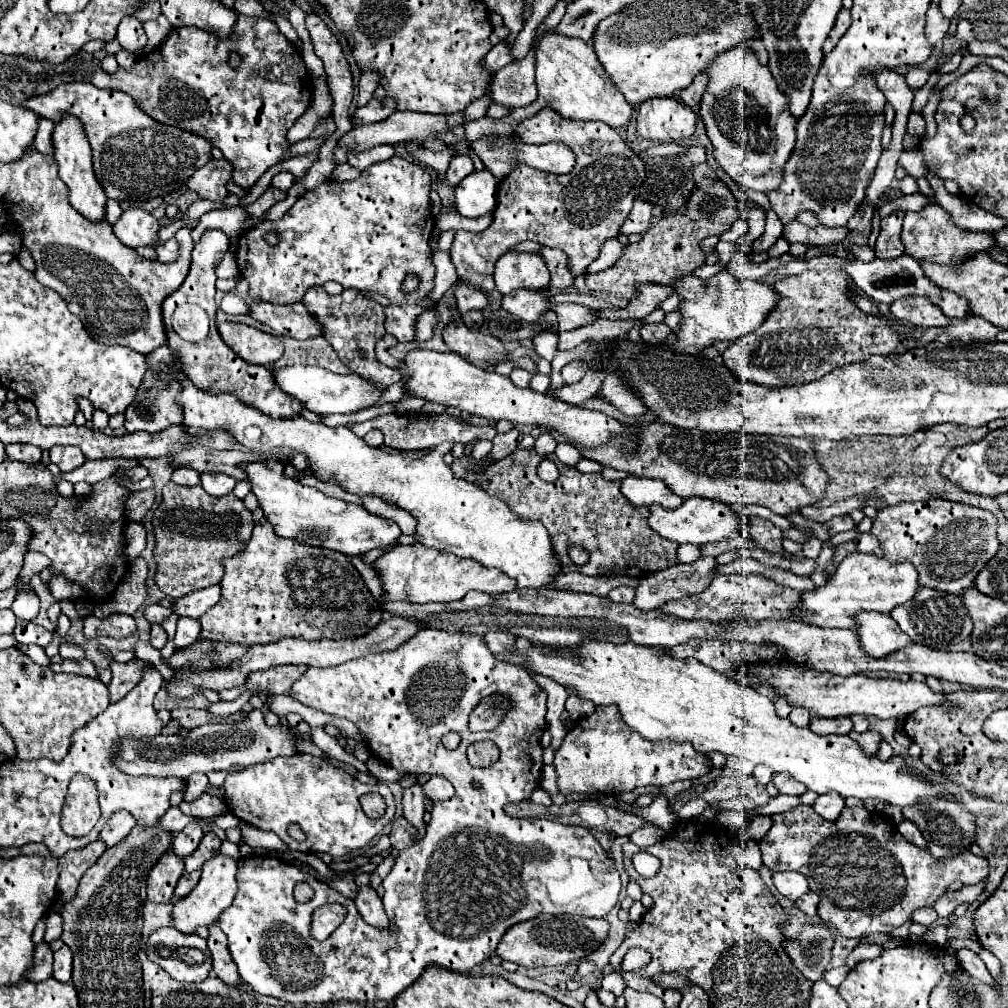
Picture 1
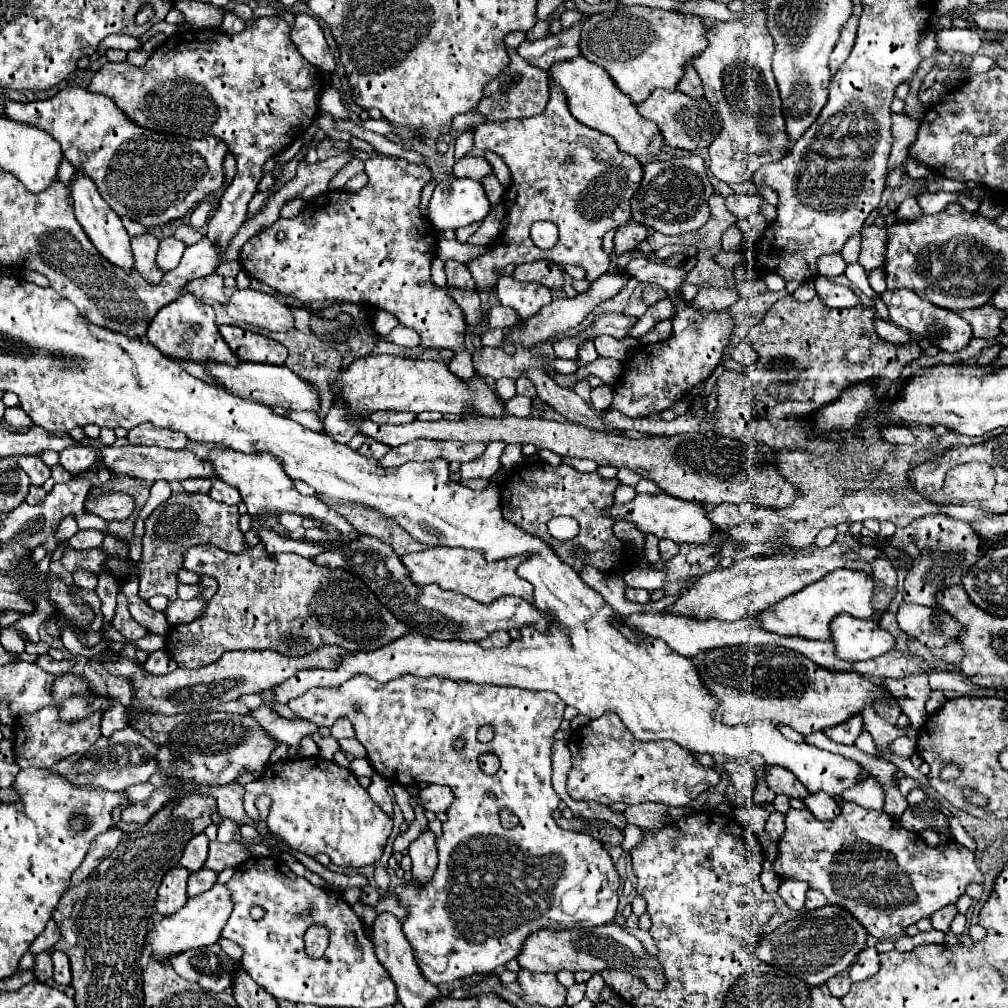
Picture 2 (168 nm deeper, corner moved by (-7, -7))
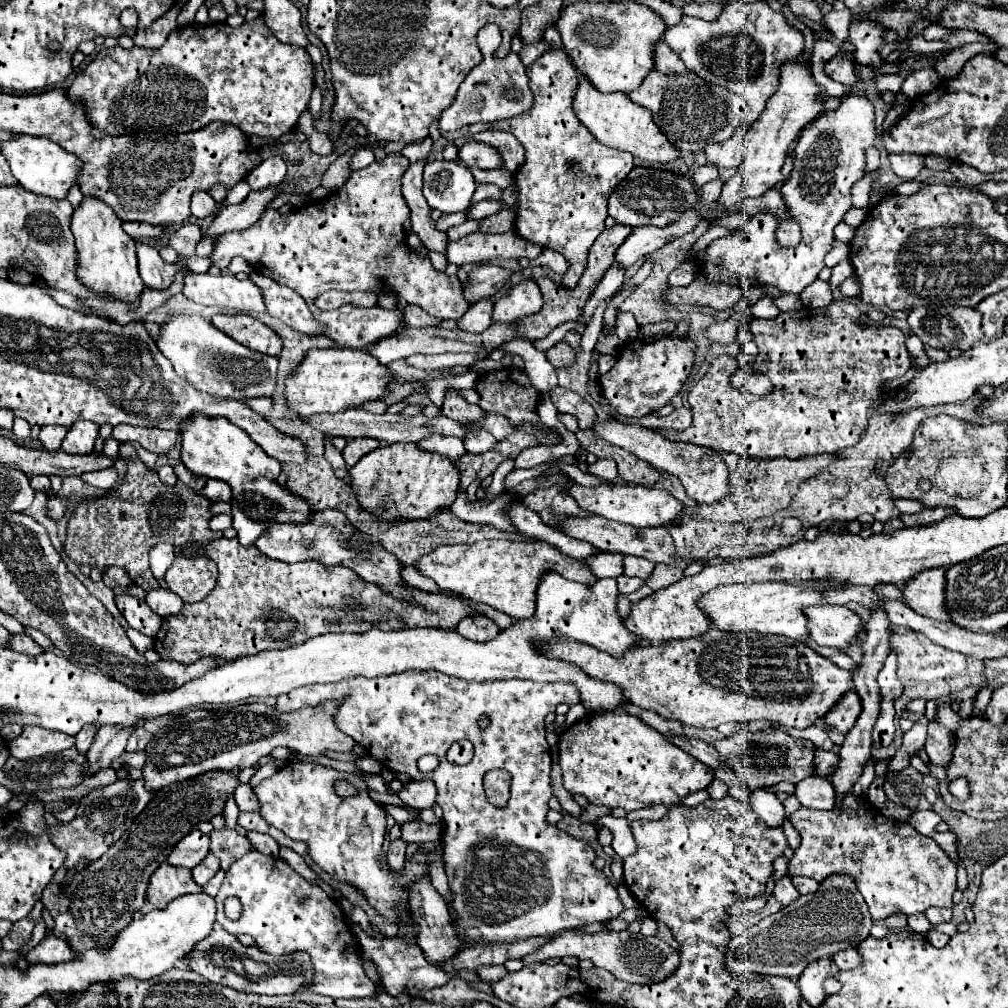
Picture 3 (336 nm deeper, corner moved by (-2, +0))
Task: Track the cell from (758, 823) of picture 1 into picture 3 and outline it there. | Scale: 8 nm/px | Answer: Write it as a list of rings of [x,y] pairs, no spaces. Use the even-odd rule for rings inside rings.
[[[763,789],[753,791],[753,795],[751,795],[751,807],[759,815],[759,819],[763,823],[767,823],[769,827],[781,827],[783,821],[785,821],[783,803],[773,793],[767,793]]]

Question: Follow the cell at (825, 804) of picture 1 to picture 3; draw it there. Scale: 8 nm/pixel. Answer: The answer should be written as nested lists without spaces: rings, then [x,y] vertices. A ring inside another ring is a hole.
[[[807,777],[801,783],[797,783],[795,789],[797,799],[801,801],[803,807],[809,809],[831,809],[835,807],[835,787],[827,779],[817,779],[817,777]]]

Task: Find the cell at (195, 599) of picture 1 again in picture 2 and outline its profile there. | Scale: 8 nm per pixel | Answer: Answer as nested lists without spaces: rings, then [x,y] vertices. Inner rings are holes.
[[[198,598],[194,600],[172,600],[168,602],[168,606],[164,608],[164,616],[168,620],[168,624],[176,626],[176,624],[184,624],[184,622],[192,622],[194,618],[198,618],[202,614],[202,610],[206,608],[204,602],[200,602]]]

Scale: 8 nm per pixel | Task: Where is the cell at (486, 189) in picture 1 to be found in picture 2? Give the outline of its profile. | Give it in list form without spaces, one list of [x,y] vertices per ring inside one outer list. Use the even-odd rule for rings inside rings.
[[[446,176],[434,188],[430,220],[440,230],[456,230],[488,216],[490,204],[480,182],[470,178]]]

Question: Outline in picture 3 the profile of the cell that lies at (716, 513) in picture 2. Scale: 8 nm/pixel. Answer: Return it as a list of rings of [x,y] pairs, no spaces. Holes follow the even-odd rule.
[[[609,419],[607,423],[605,421],[595,421],[591,431],[601,435],[601,439],[605,439],[607,443],[623,447],[629,453],[637,455],[639,459],[651,463],[653,467],[663,469],[663,471],[679,477],[685,491],[689,493],[689,497],[699,505],[719,503],[729,495],[729,471],[727,471],[725,463],[721,461],[721,455],[717,455],[717,453],[713,453],[705,447],[683,443],[683,441],[671,441],[671,439],[667,439],[667,437],[647,429],[647,427],[629,425],[629,423],[621,423],[621,421],[615,421],[615,419]]]

